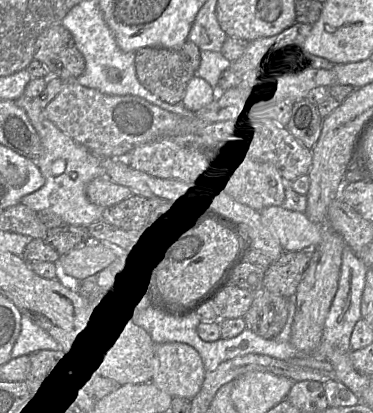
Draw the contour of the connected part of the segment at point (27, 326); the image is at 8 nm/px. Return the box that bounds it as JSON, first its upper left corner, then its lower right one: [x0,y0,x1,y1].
[11,315,59,358]

